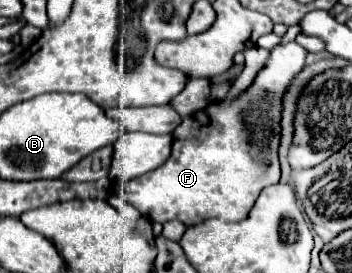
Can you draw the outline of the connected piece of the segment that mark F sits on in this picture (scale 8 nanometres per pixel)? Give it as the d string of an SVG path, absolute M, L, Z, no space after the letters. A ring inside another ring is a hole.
M297 42L275 46L263 70L255 76L253 84L233 100L215 100L207 108L183 116L181 124L173 130L173 150L165 164L129 180L125 186L125 200L129 200L145 218L165 224L179 220L185 226L197 226L203 220L217 218L223 222L241 222L247 218L257 196L263 188L279 184L279 142L281 142L281 110L283 96L289 84L305 66L307 50Z

